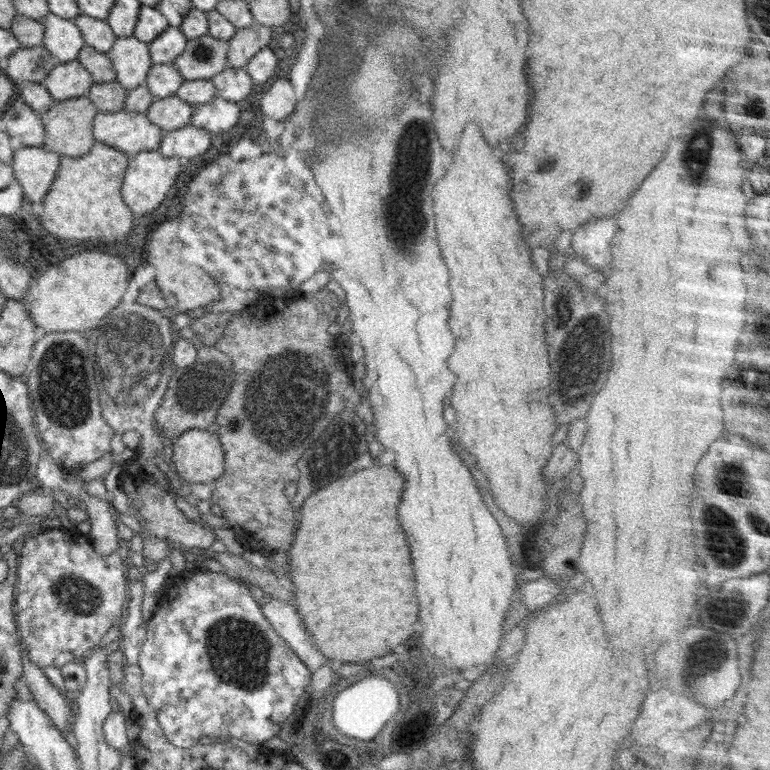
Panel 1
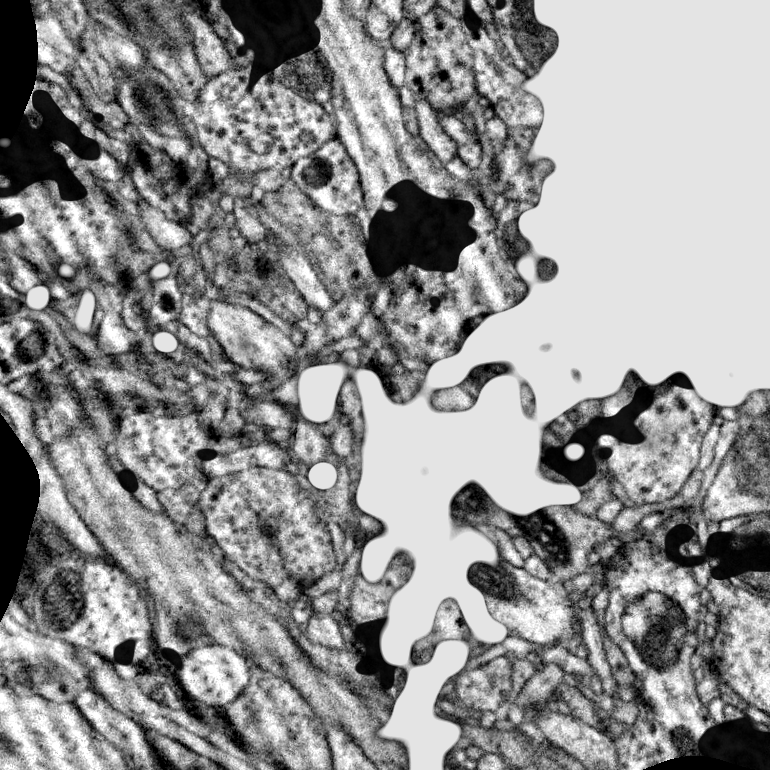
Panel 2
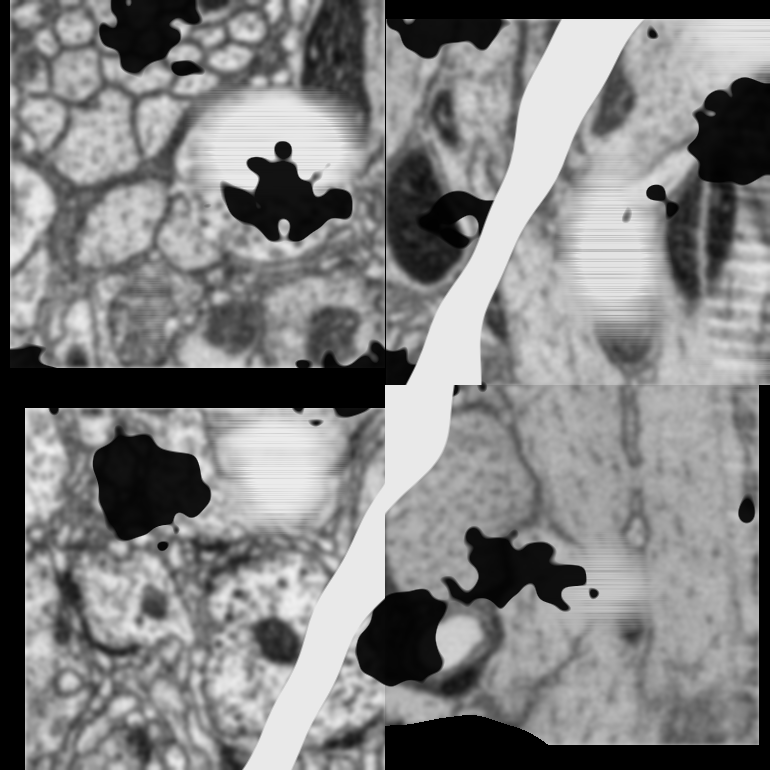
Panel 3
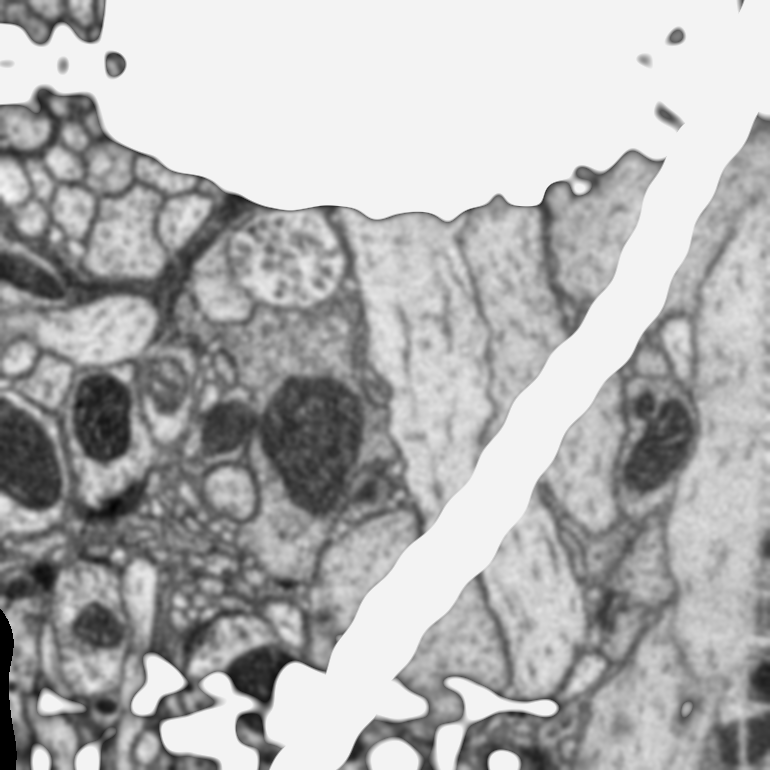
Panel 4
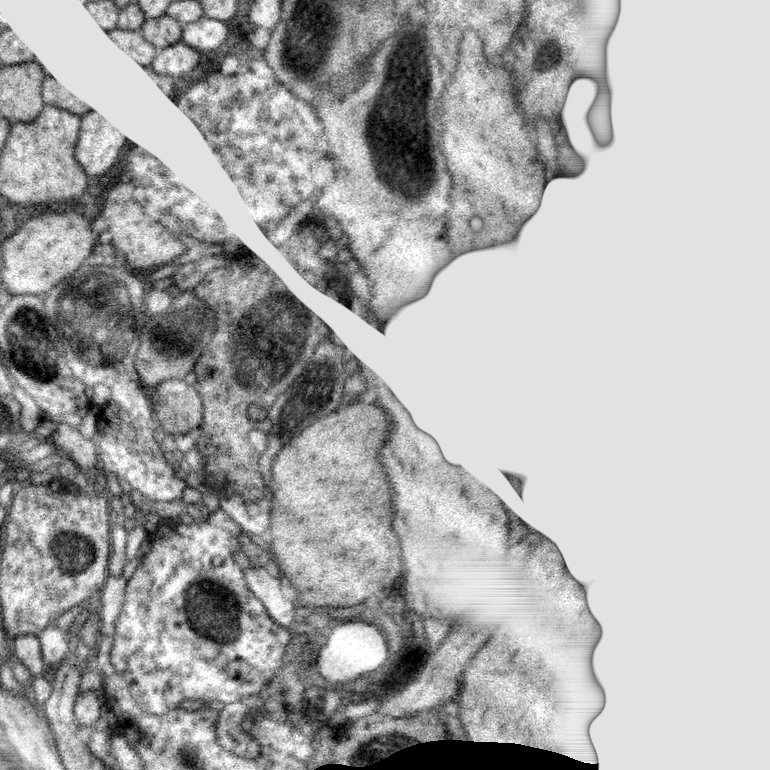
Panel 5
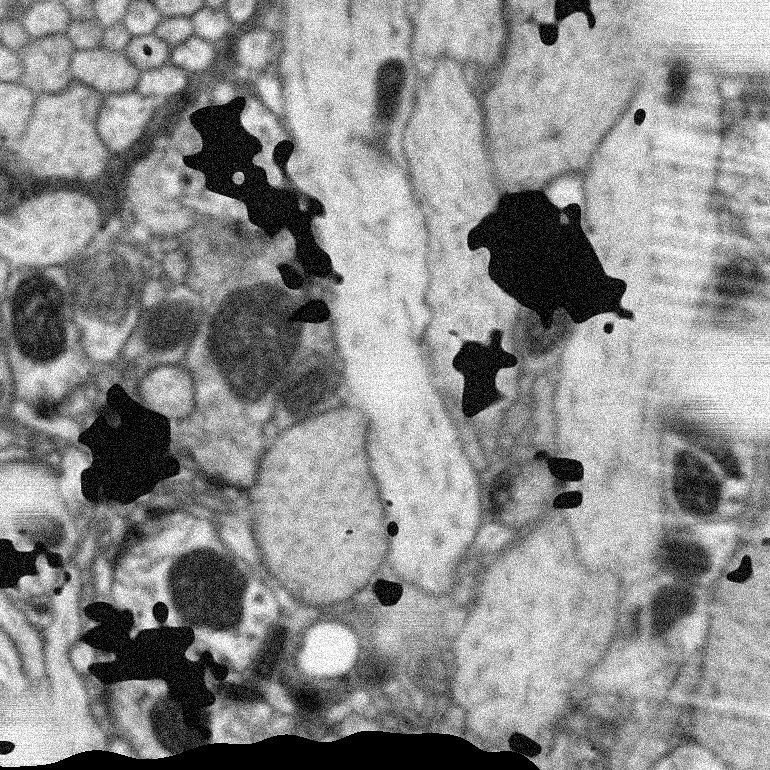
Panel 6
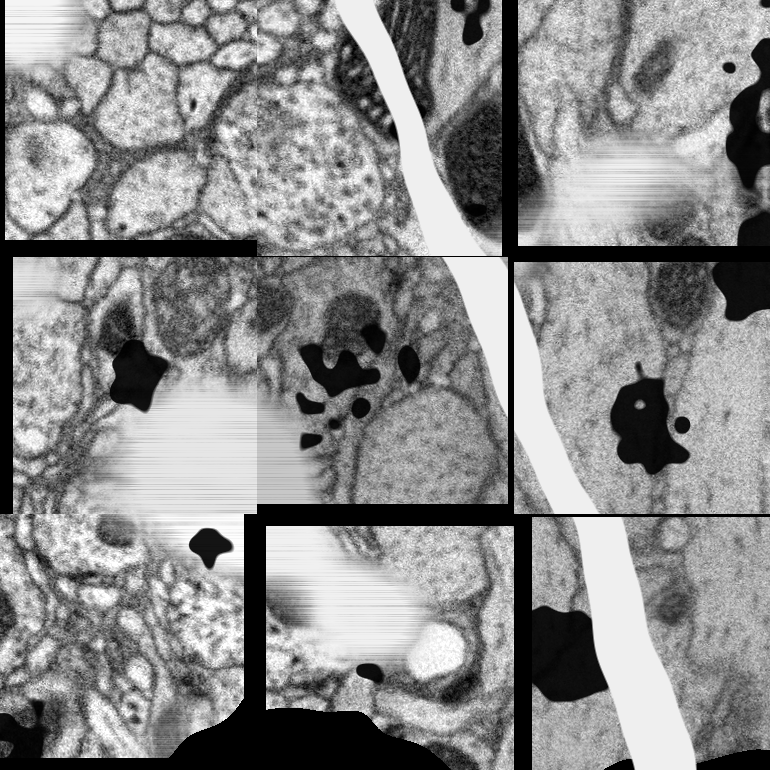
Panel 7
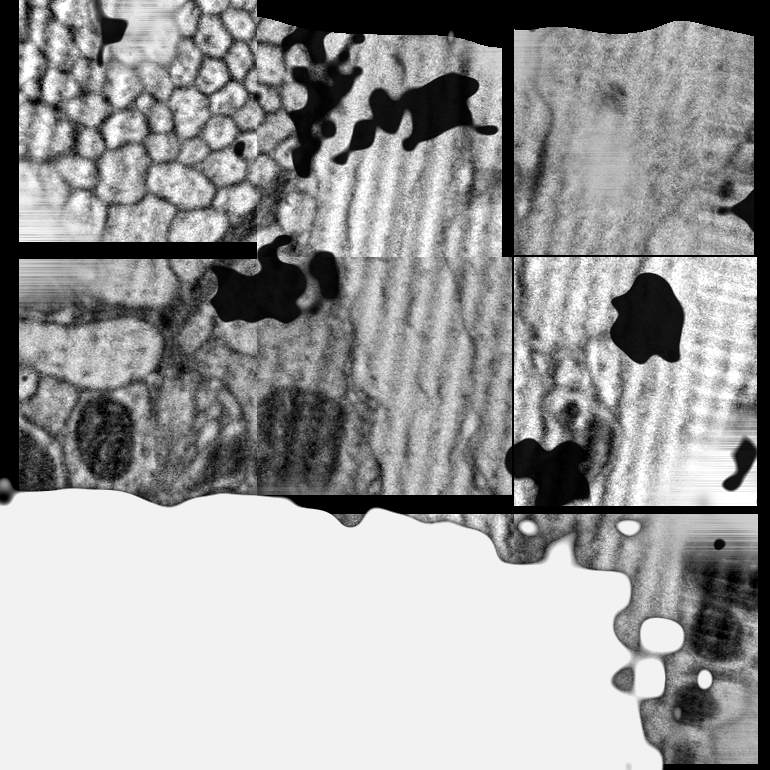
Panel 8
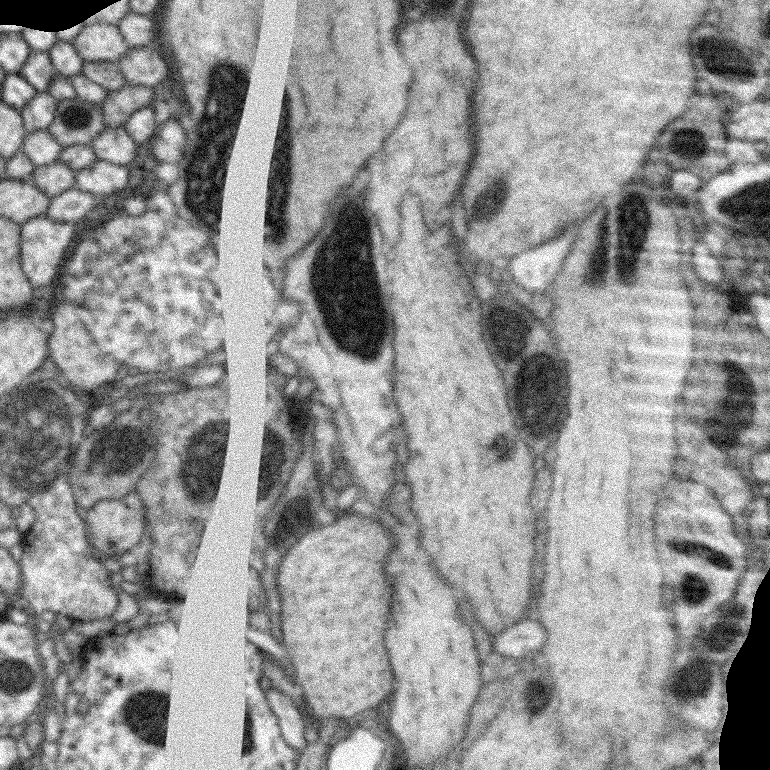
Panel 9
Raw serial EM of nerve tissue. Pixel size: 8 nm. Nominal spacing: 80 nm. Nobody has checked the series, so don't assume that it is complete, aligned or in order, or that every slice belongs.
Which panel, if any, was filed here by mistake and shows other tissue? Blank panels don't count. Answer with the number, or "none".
2

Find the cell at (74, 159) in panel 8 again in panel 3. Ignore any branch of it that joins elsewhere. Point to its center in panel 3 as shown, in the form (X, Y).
(31, 72)

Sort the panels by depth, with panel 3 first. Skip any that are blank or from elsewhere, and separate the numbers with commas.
3, 7, 9, 5, 1, 6, 4, 8

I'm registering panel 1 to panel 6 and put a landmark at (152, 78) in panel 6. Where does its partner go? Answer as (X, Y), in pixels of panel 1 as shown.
(173, 143)

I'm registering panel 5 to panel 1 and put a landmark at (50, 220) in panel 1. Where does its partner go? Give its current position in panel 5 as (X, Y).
(2, 189)

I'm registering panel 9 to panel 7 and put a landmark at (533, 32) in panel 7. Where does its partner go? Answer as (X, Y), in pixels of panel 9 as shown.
(381, 158)

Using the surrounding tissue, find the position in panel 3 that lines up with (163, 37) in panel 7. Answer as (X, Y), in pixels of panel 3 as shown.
(115, 72)

